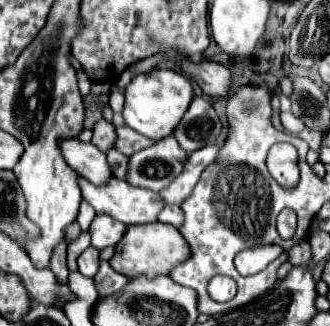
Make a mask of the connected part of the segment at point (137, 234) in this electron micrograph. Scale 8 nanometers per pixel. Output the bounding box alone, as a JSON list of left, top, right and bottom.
[110,223,190,277]

